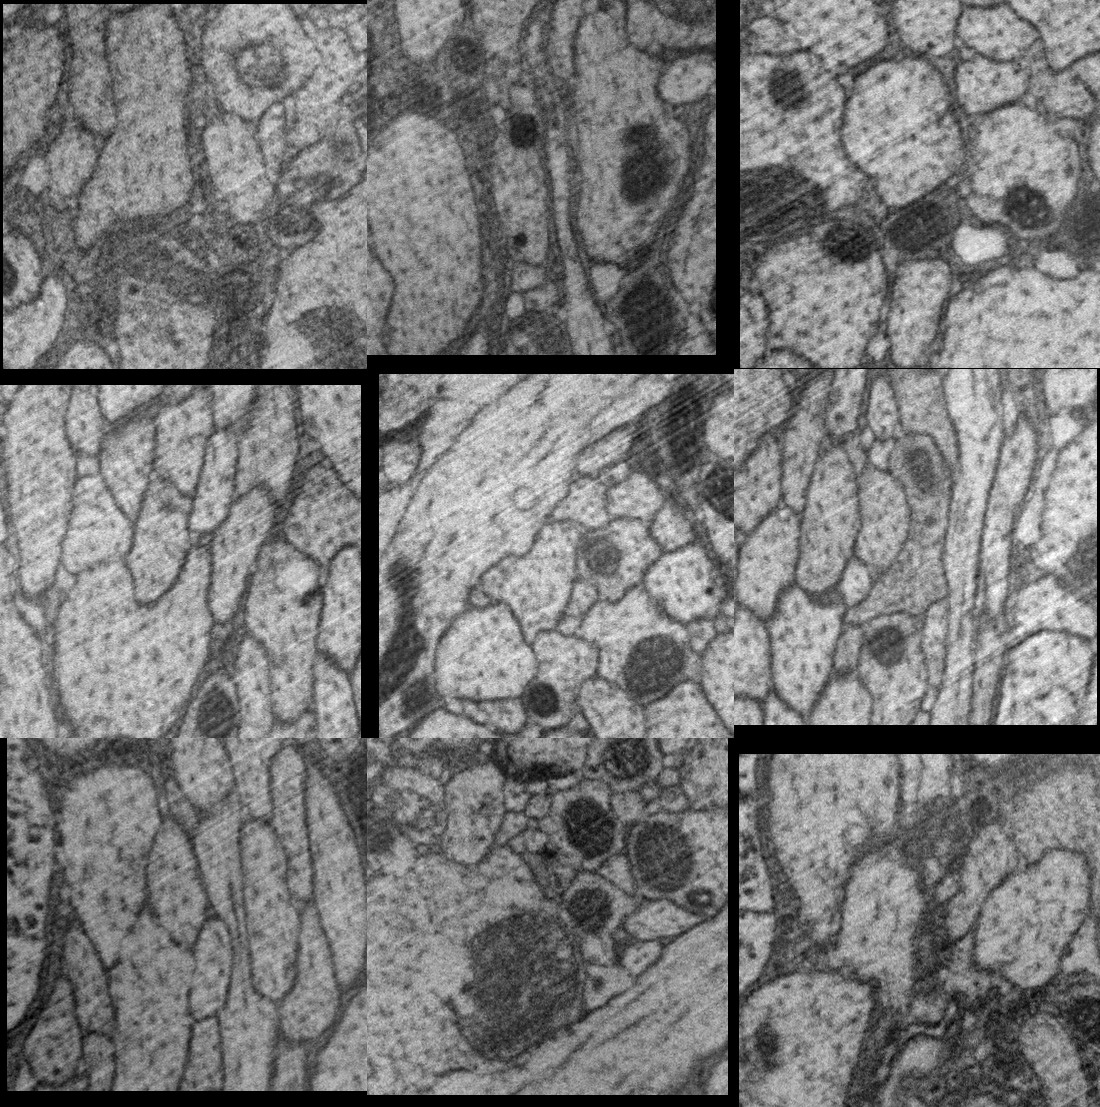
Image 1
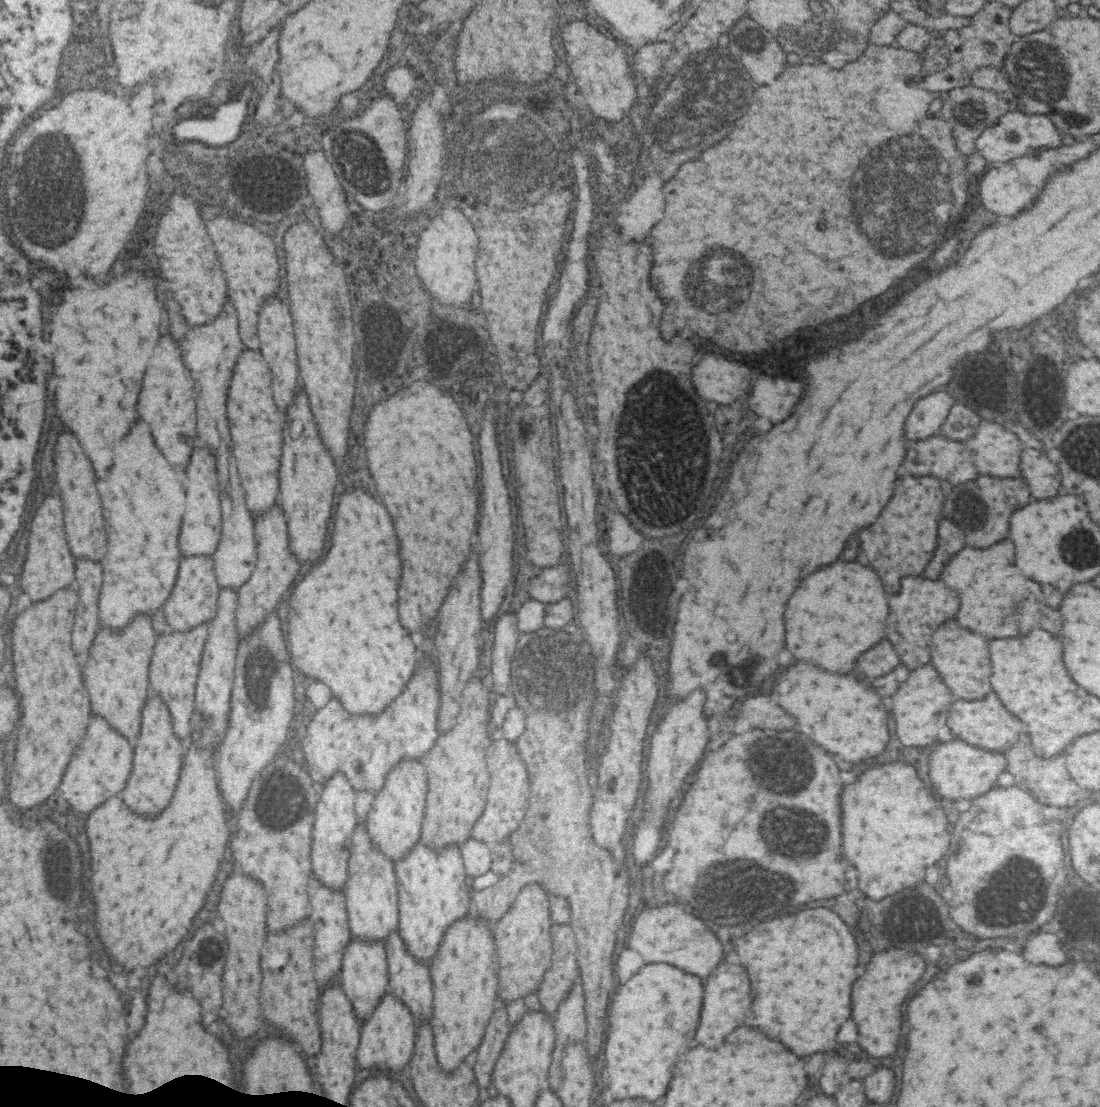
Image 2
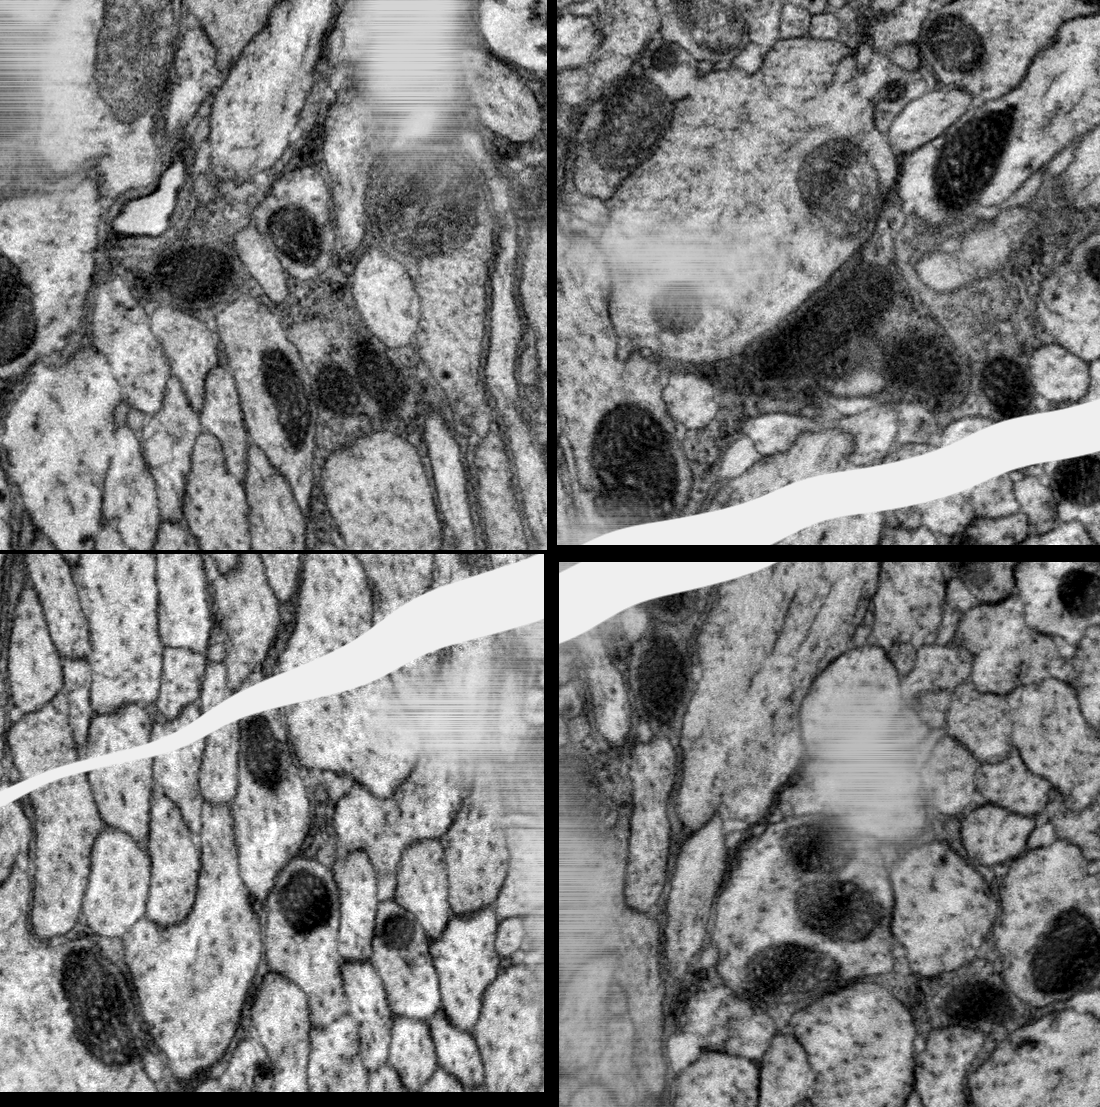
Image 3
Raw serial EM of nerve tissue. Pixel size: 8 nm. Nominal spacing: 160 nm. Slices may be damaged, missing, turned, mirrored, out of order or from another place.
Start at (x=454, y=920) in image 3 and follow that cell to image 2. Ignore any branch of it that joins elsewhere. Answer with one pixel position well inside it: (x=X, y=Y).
(x=433, y=889)

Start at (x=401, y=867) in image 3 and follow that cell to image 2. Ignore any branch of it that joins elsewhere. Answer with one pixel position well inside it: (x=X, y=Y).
(x=397, y=818)

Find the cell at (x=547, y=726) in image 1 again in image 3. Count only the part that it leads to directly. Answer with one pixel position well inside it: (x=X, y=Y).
(x=929, y=688)

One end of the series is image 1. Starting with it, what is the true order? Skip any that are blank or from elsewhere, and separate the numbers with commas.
1, 2, 3

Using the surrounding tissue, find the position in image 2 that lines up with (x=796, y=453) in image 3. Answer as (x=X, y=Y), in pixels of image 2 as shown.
(x=824, y=435)

